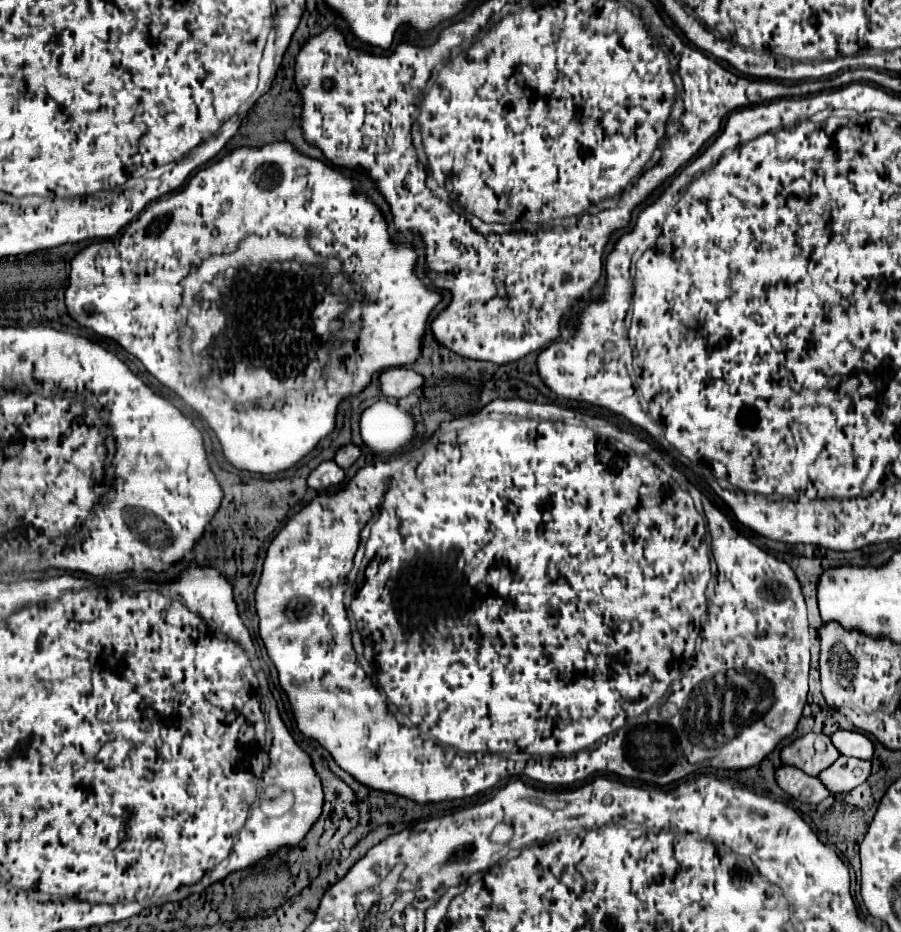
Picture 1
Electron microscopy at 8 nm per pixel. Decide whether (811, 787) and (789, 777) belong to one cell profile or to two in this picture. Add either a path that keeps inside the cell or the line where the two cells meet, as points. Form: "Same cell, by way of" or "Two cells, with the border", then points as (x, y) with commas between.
Same cell, by way of (801, 783)

